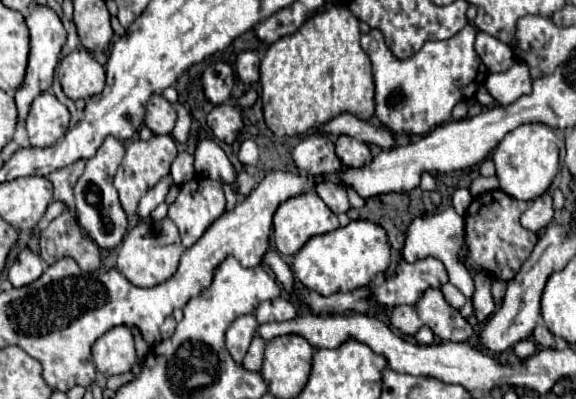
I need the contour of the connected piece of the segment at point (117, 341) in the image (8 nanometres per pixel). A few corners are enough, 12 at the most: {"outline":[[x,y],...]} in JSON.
{"outline":[[127,325],[93,343],[95,367],[107,377],[127,373],[135,343]]}

